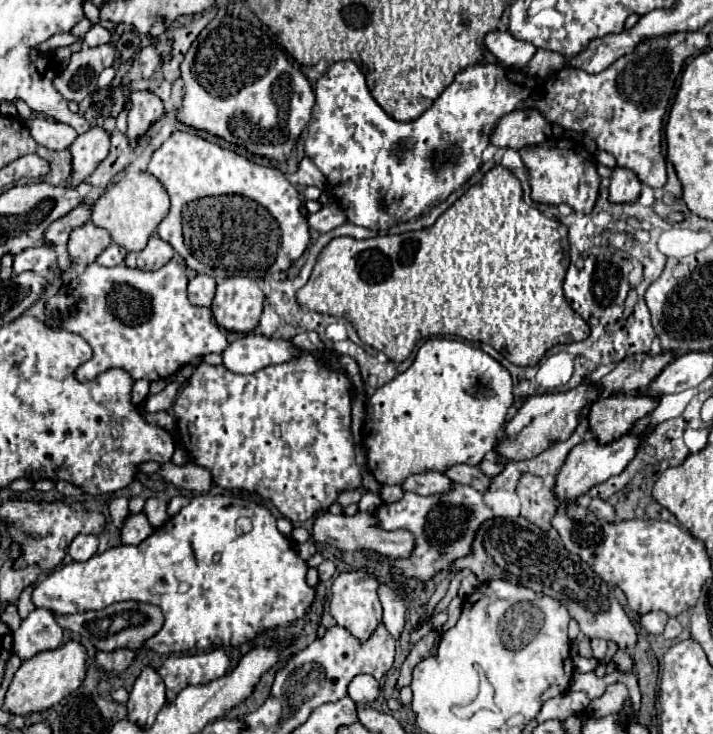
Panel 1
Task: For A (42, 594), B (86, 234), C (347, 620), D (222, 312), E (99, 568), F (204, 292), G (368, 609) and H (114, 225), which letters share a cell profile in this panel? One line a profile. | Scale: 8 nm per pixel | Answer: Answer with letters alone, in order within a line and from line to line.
A E
B
C G
D
F
H

